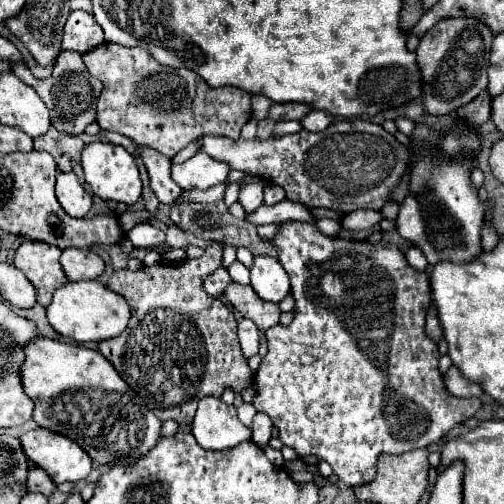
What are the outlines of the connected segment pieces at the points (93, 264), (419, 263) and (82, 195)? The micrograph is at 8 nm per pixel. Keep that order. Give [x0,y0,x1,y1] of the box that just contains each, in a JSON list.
[[61,248,105,282],[407,246,427,270],[57,172,91,218]]

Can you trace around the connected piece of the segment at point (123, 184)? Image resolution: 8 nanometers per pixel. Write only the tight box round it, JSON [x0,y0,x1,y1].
[81,142,141,204]

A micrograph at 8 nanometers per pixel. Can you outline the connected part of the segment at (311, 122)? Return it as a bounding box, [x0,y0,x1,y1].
[301,110,333,132]

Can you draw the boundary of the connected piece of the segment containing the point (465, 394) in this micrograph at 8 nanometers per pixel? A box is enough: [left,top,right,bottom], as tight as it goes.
[445,366,483,398]

